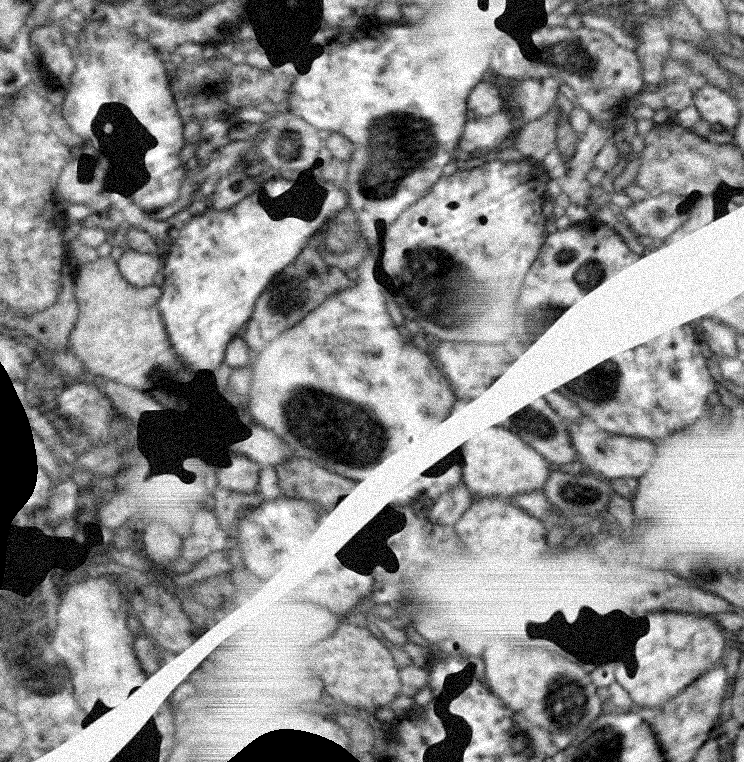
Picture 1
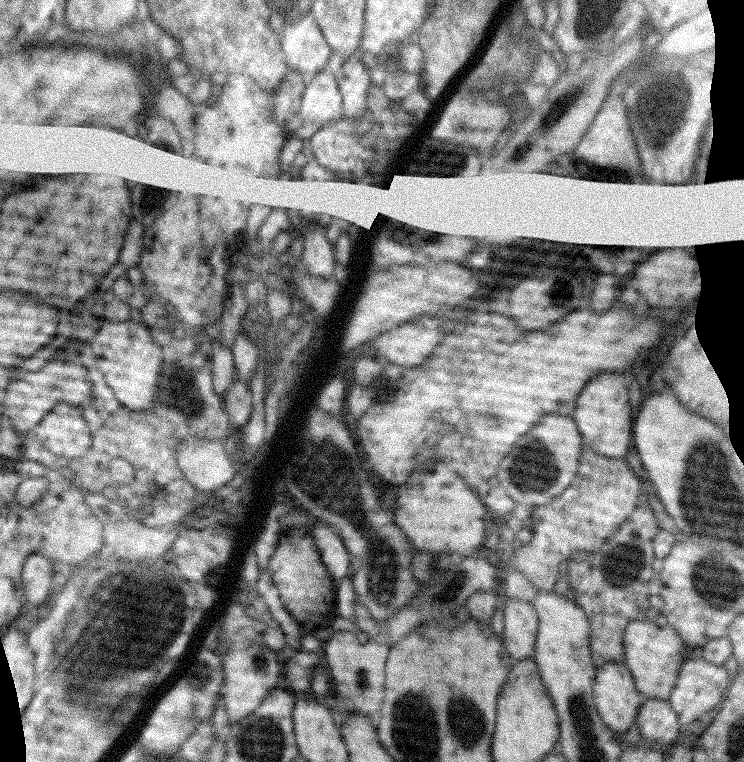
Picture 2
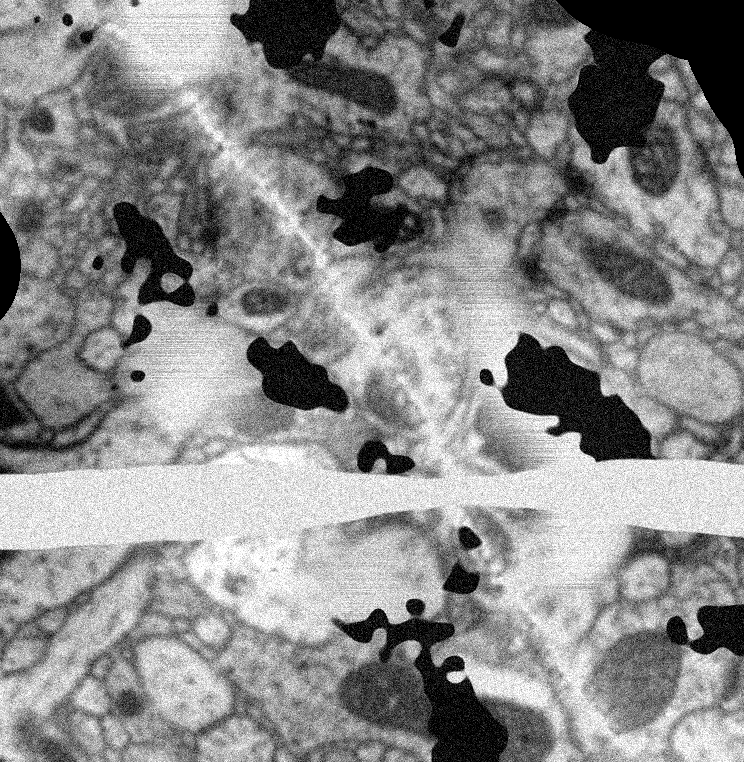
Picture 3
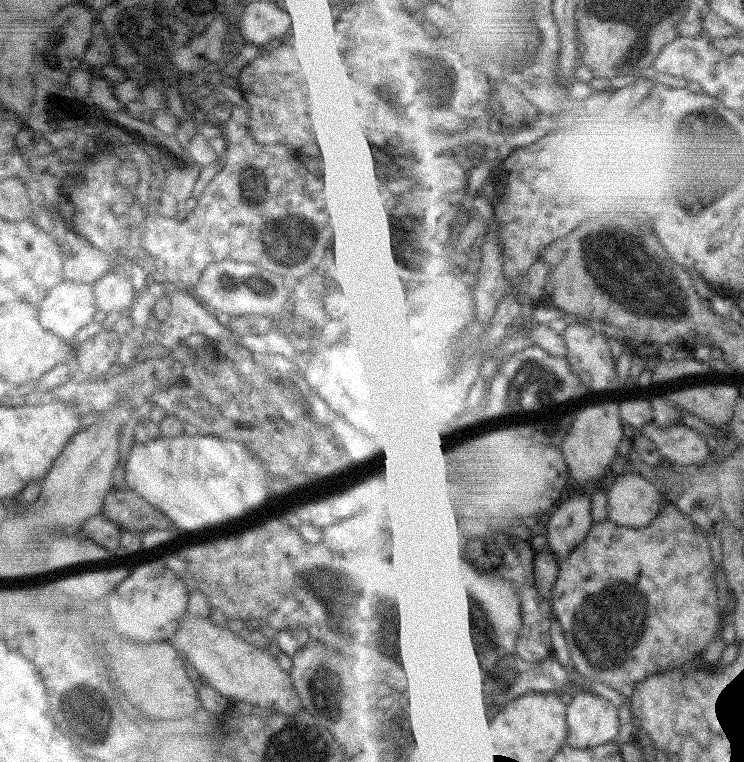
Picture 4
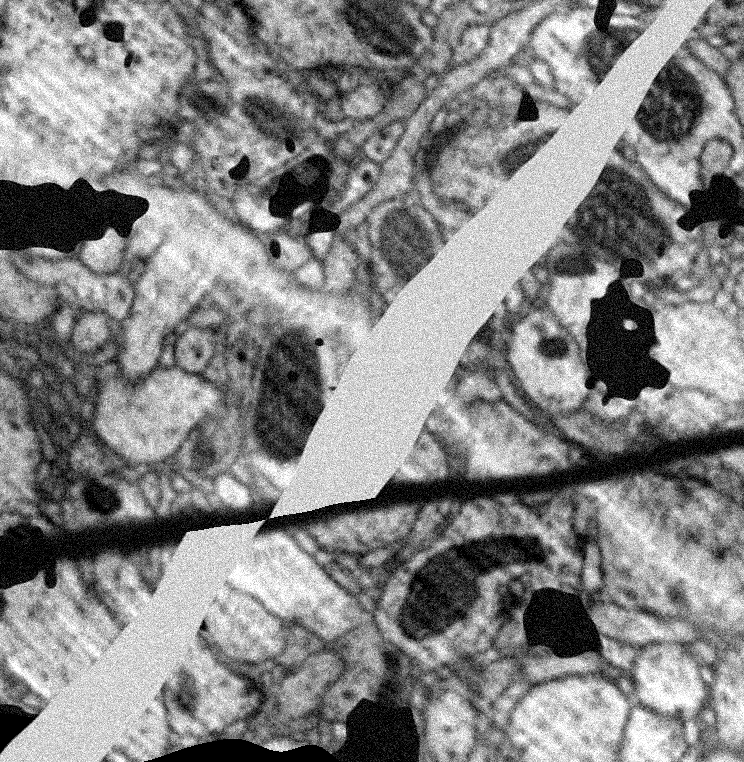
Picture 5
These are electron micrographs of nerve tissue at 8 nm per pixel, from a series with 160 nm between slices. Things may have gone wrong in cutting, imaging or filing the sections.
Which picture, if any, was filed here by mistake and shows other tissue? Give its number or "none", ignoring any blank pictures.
2

